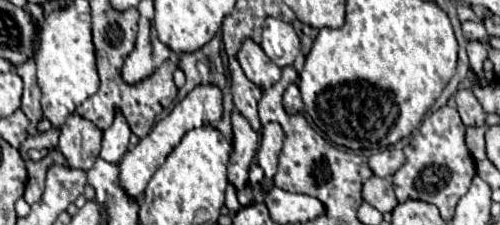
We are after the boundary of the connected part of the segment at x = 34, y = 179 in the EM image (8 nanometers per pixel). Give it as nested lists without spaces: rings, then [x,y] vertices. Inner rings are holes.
[[[57,149],[51,151],[51,153],[49,153],[43,161],[39,161],[39,163],[35,163],[35,161],[31,161],[31,159],[25,159],[29,179],[27,179],[27,187],[25,187],[23,199],[29,201],[29,205],[33,205],[35,201],[41,199],[41,193],[43,193],[43,187],[45,187],[45,169],[47,169],[53,161],[65,165],[65,157],[63,157]]]

